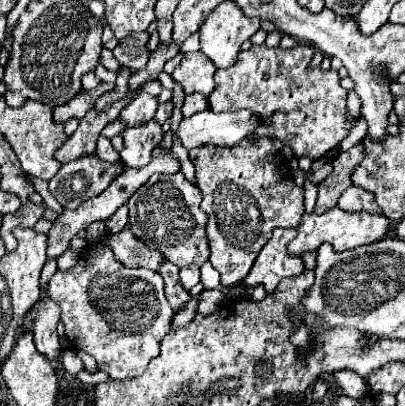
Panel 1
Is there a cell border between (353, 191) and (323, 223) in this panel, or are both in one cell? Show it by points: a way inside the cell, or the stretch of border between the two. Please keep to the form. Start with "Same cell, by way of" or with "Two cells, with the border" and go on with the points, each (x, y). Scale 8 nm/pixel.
Two cells, with the border (337, 205), (340, 208), (342, 208), (343, 211), (348, 212), (366, 211), (371, 213), (381, 213)

